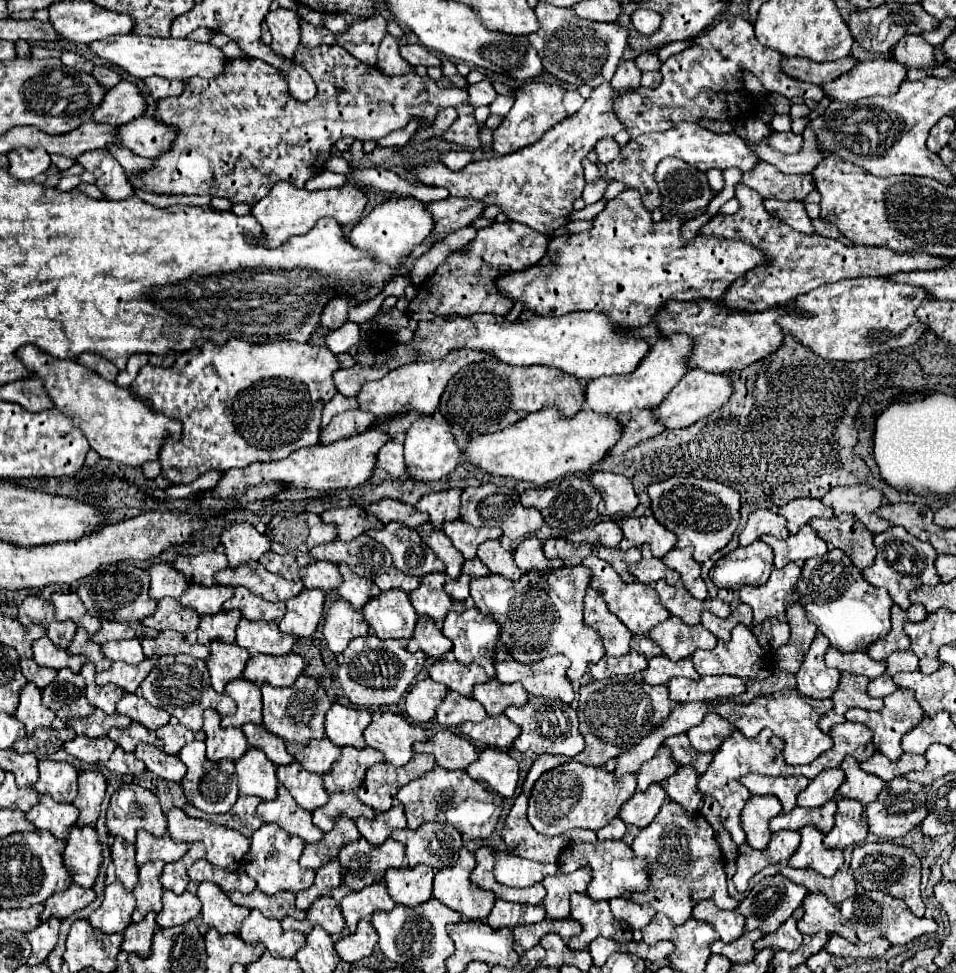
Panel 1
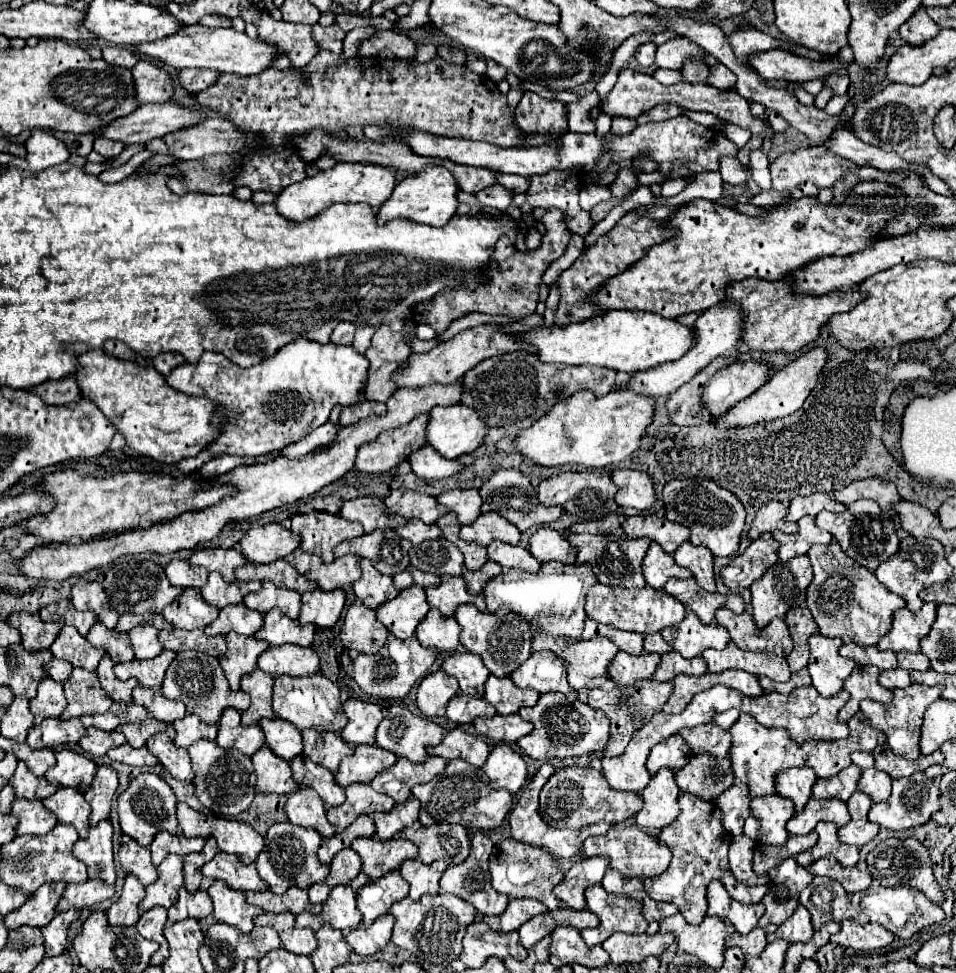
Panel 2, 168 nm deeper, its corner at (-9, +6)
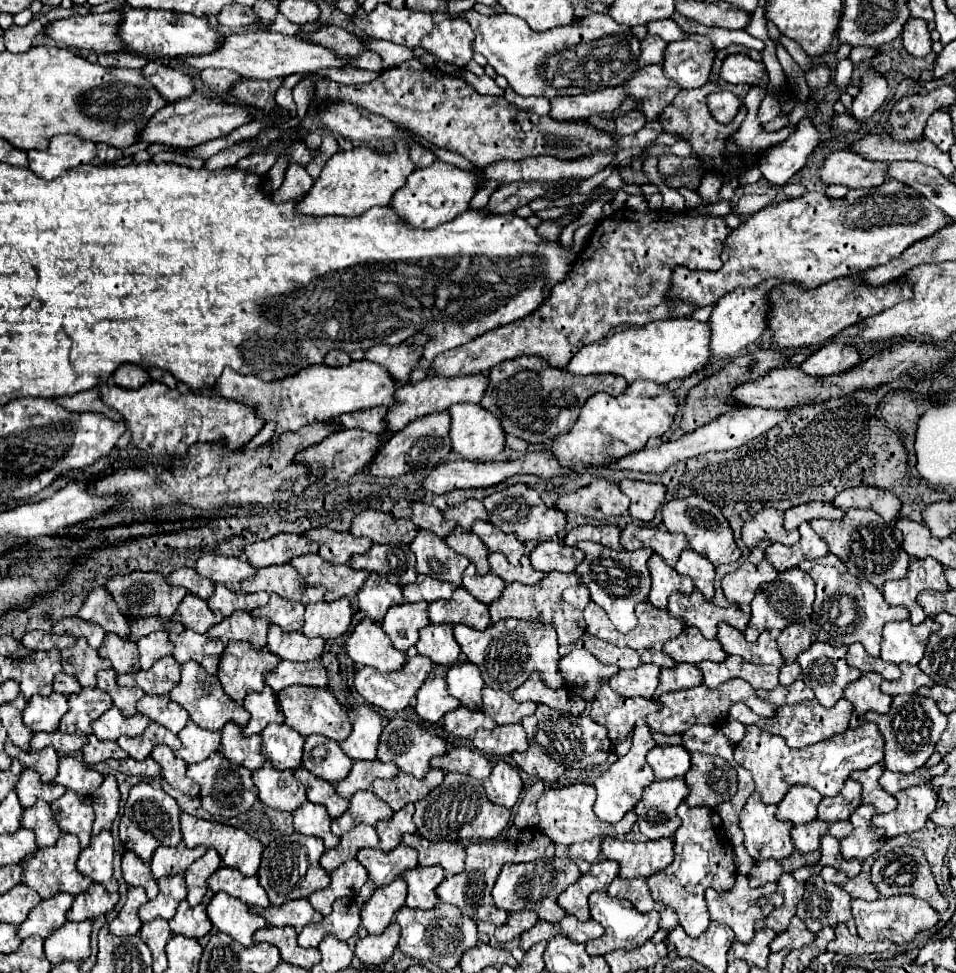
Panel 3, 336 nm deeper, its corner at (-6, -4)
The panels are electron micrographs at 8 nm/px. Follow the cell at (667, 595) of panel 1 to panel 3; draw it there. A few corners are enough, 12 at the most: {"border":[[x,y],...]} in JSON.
{"border":[[698,590],[668,598],[668,612],[706,638],[720,622],[744,632],[750,620],[740,608],[720,608]]}

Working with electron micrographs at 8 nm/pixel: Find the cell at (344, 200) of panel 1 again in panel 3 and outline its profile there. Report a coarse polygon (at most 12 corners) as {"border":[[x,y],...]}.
{"border":[[336,152],[310,192],[306,216],[360,216],[388,206],[414,164],[392,154]]}

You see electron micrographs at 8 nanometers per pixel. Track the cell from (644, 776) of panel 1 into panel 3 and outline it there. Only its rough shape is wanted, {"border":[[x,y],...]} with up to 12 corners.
{"border":[[658,746],[646,754],[658,780],[688,772],[682,746]]}

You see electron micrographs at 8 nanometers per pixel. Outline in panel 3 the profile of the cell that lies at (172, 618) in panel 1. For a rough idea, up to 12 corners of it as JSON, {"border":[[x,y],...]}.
{"border":[[186,594],[170,620],[186,630],[206,634],[208,626],[222,622],[206,600]]}

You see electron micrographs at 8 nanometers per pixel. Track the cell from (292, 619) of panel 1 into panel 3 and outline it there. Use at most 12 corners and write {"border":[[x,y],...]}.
{"border":[[348,598],[306,606],[302,634],[342,636],[352,622]]}

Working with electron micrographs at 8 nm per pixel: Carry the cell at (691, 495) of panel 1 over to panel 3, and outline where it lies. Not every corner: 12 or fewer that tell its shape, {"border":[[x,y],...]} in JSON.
{"border":[[704,498],[662,506],[668,532],[714,566],[740,558],[732,528]]}

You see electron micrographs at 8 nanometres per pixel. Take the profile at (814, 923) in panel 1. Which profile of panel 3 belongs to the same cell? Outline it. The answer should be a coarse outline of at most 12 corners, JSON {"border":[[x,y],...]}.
{"border":[[820,876],[806,880],[796,916],[812,934],[846,924],[850,894]]}

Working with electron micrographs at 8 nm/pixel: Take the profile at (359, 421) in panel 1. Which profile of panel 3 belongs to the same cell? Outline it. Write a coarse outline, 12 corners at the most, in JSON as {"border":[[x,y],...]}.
{"border":[[382,408],[342,414],[342,428],[380,434],[386,428]]}

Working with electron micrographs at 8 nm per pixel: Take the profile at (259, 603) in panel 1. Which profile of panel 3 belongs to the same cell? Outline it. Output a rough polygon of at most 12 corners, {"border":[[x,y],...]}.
{"border":[[270,594],[270,602],[250,612],[282,630],[300,630],[304,604]]}

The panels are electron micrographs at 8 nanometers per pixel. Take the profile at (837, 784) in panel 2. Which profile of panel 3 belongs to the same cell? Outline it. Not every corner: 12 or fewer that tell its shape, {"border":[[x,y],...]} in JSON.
{"border":[[848,778],[838,796],[822,798],[818,818],[848,820],[862,804],[862,786]]}

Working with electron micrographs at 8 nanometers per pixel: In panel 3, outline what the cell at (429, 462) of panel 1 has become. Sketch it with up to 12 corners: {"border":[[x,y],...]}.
{"border":[[454,404],[452,452],[494,460],[504,448],[498,418],[478,404]]}

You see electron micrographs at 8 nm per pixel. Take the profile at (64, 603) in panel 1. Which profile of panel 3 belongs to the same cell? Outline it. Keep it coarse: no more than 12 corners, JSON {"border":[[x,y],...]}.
{"border":[[104,588],[92,590],[76,616],[120,638],[128,620]]}

